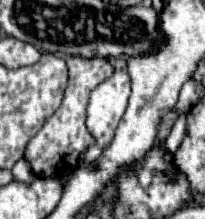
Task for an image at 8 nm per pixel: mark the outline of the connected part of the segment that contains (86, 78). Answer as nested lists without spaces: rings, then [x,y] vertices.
[[[69,56],[67,68],[69,68],[69,86],[63,94],[61,106],[45,122],[43,130],[31,138],[31,142],[25,150],[25,160],[31,164],[31,168],[37,176],[59,178],[59,176],[71,174],[79,164],[81,152],[95,142],[85,126],[85,108],[87,108],[87,100],[89,100],[91,90],[97,84],[101,84],[103,80],[107,80],[113,74],[113,68],[109,66],[109,62],[105,58],[85,60],[81,56]]]

